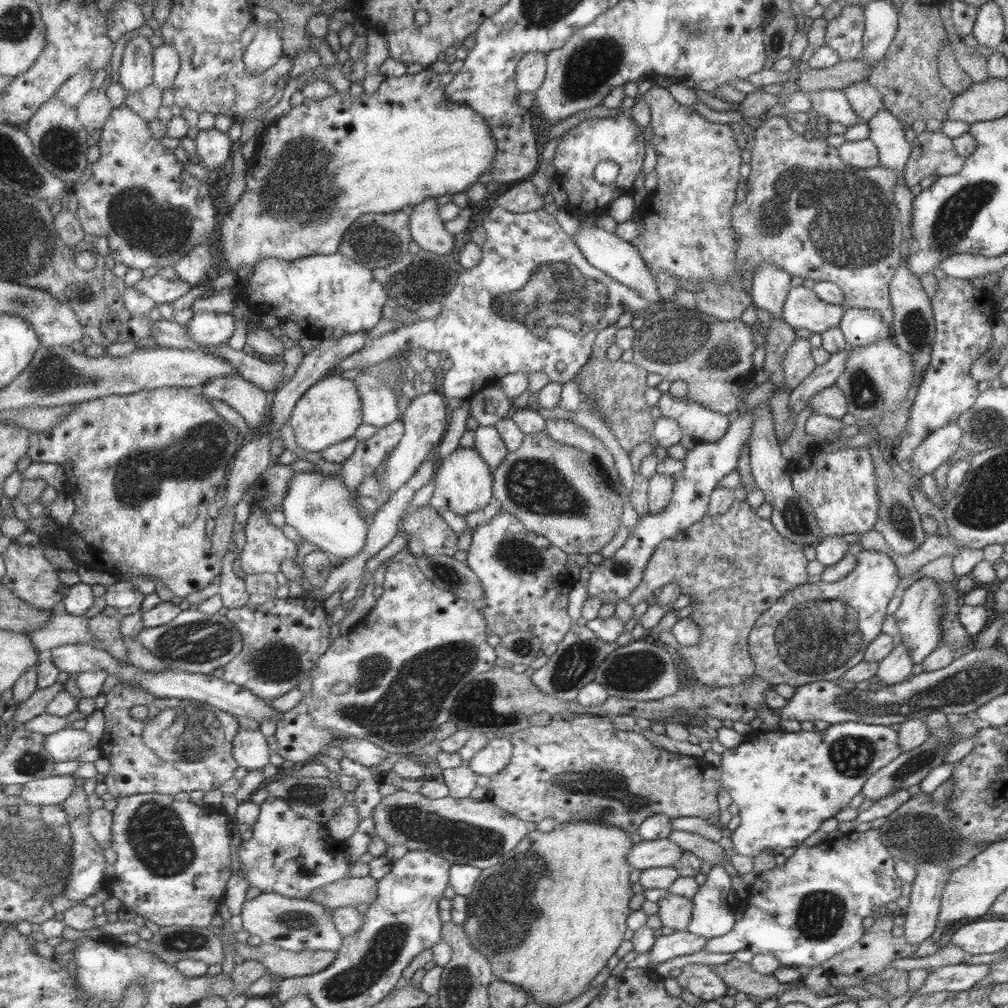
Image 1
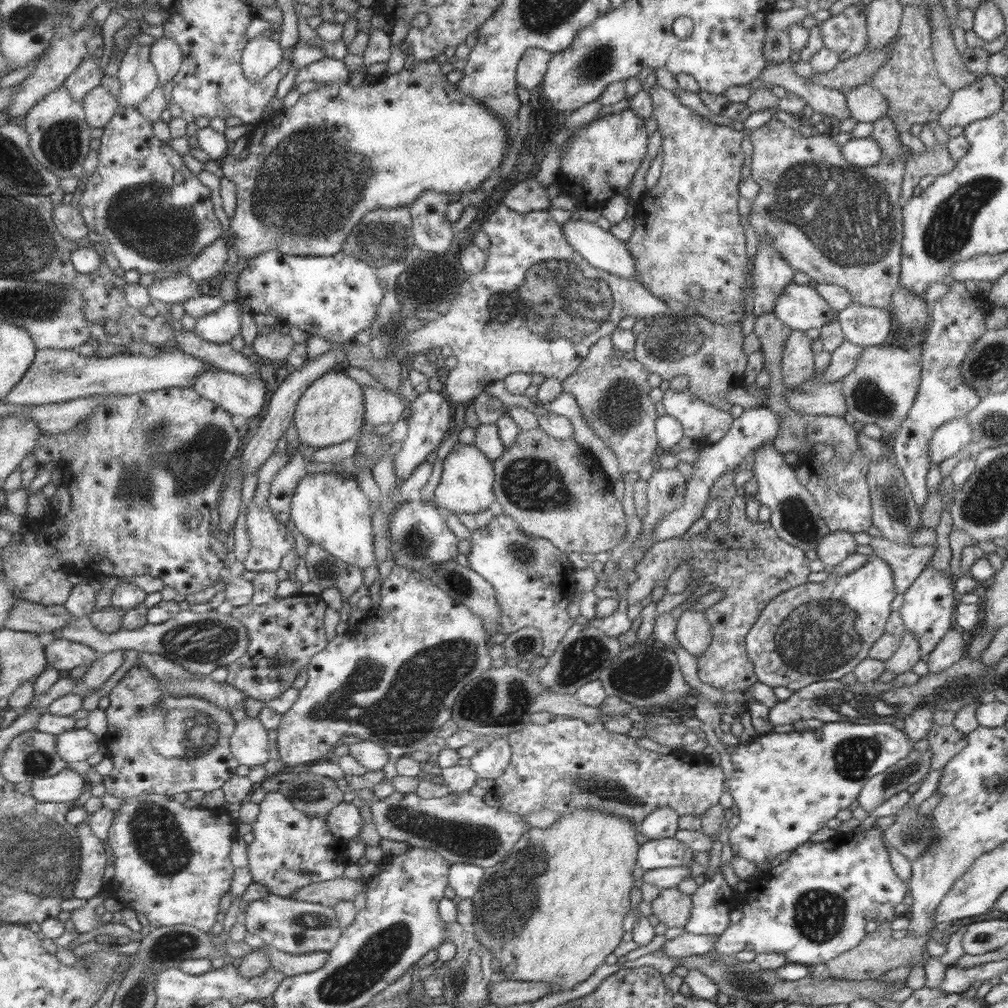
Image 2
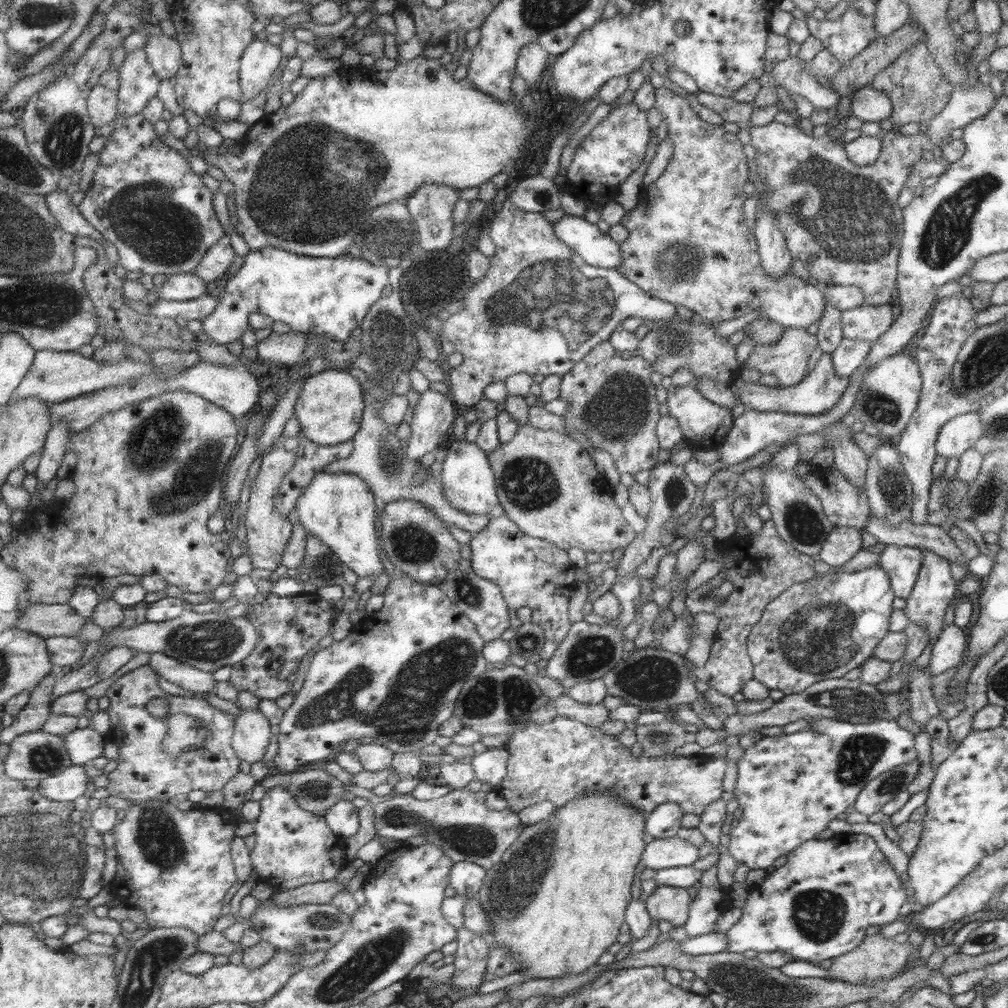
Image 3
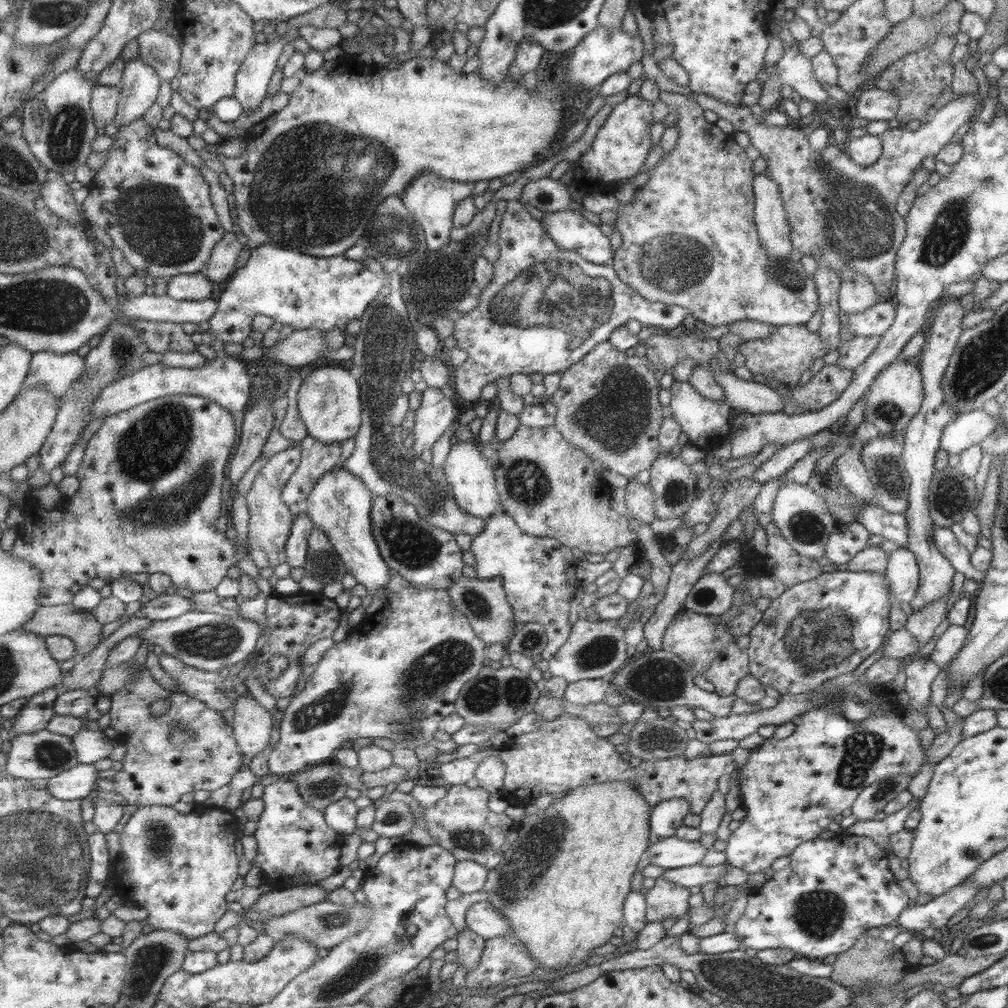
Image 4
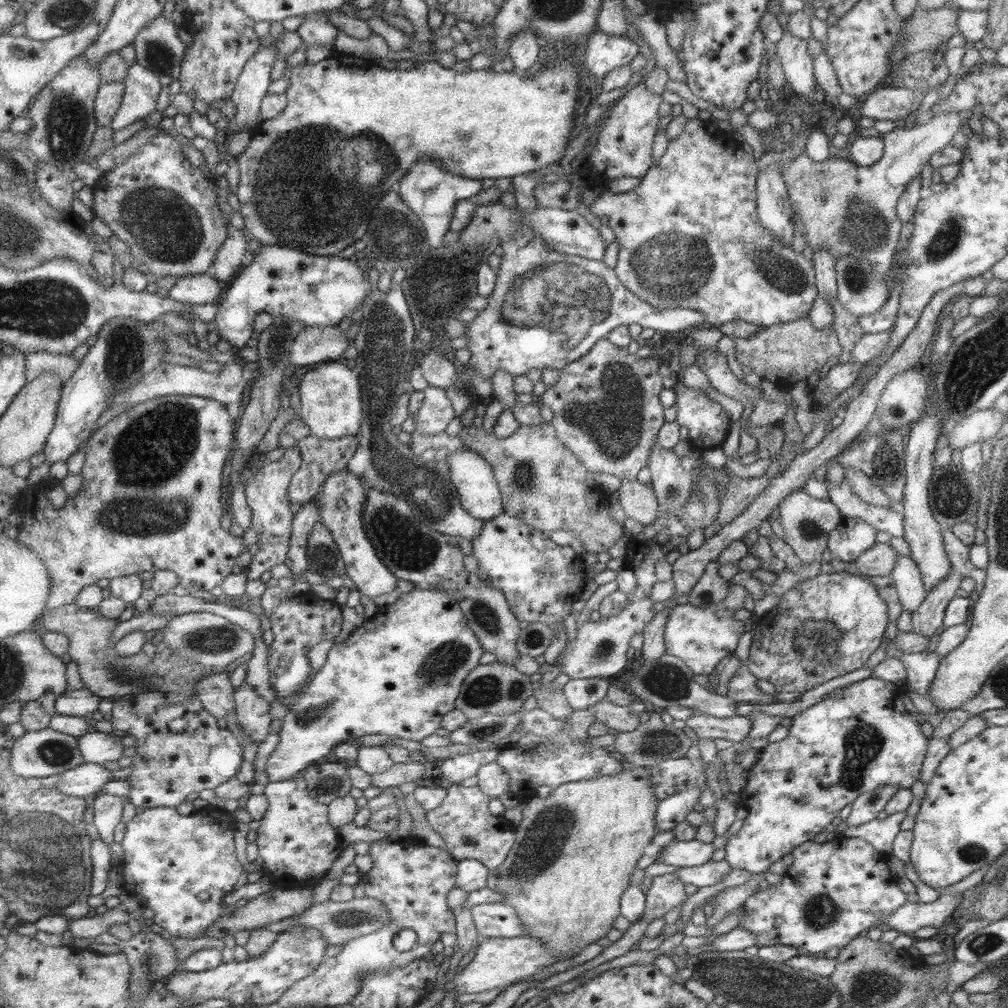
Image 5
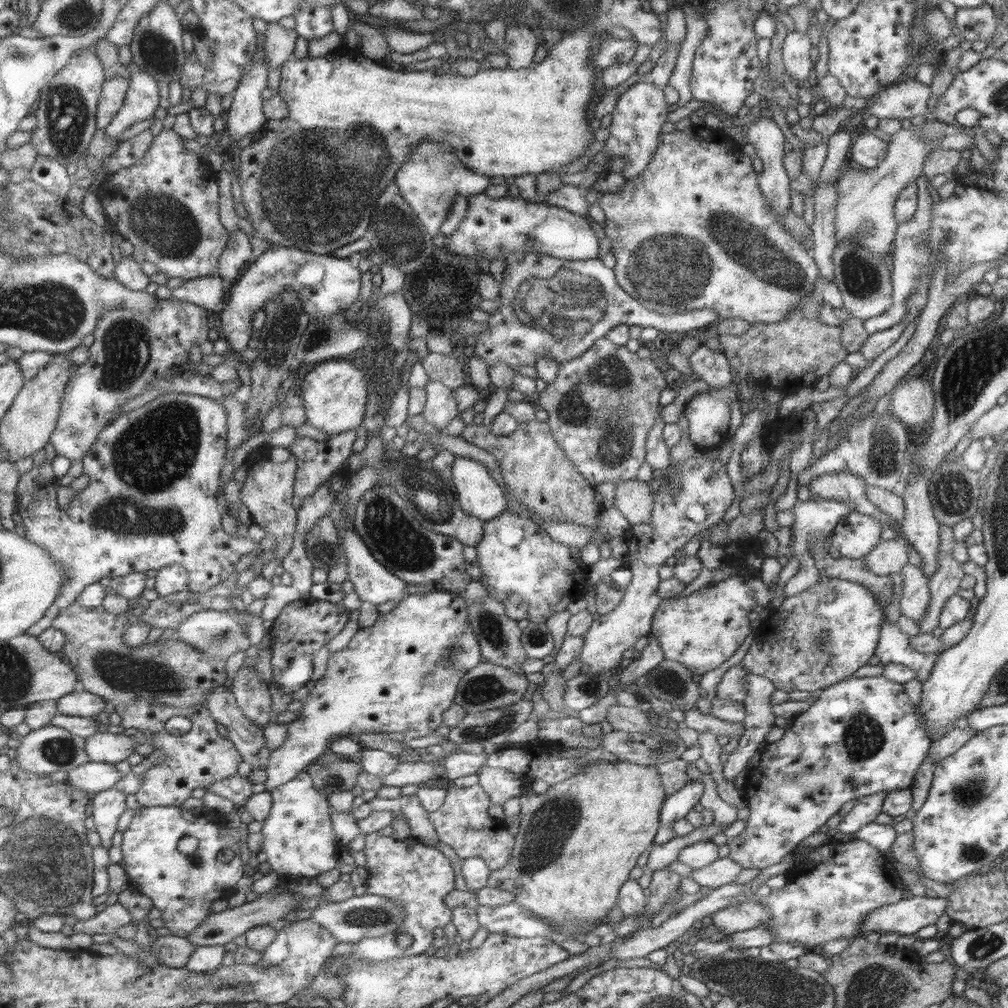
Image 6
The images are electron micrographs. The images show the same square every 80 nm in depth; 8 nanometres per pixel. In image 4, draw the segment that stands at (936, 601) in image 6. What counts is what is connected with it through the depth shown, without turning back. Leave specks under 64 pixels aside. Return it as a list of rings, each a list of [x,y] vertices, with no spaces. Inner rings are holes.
[[[947,595],[933,599],[921,608],[915,609],[905,621],[904,629],[916,638],[920,648],[931,639],[935,628],[946,618]]]

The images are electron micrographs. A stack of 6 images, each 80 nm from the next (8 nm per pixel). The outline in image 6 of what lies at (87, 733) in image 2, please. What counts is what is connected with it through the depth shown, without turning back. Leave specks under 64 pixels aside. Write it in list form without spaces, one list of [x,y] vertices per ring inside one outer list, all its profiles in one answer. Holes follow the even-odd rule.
[[[102,729],[92,738],[88,738],[87,752],[93,762],[117,764],[127,760],[137,750],[137,745],[131,735],[111,733]]]

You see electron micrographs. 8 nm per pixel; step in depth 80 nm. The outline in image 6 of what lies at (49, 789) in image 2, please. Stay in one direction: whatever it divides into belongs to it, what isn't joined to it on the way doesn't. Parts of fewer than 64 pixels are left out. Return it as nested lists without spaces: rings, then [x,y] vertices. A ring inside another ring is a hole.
[[[91,761],[69,771],[66,782],[82,792],[97,794],[113,788],[123,776],[113,763]]]

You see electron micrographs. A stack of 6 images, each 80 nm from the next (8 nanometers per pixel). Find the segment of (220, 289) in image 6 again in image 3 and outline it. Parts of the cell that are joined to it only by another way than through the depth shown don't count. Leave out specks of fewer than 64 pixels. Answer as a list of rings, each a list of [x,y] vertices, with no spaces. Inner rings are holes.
[[[177,273],[167,276],[167,280],[156,296],[165,300],[195,300],[207,295],[207,281],[195,273]]]

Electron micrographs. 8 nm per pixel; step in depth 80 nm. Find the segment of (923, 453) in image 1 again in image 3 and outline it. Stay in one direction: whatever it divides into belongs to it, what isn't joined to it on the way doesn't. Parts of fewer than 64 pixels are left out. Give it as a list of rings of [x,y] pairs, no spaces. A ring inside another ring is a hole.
[[[967,412],[951,417],[945,422],[935,439],[935,452],[937,456],[945,459],[959,458],[960,455],[980,439],[983,426],[979,422],[979,414]]]

